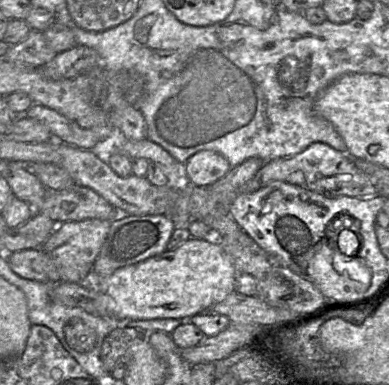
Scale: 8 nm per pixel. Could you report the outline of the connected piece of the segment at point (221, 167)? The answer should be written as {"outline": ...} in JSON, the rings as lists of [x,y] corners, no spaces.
{"outline":[[[202,150],[193,154],[185,163],[189,184],[204,186],[213,184],[232,168],[229,161],[212,150]]]}

